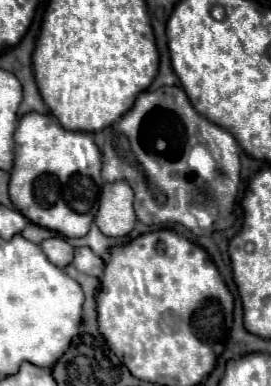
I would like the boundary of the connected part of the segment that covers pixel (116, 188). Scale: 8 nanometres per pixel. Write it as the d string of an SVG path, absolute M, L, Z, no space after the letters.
M125 181L107 183L101 193L95 223L107 237L125 237L135 227L133 189Z

